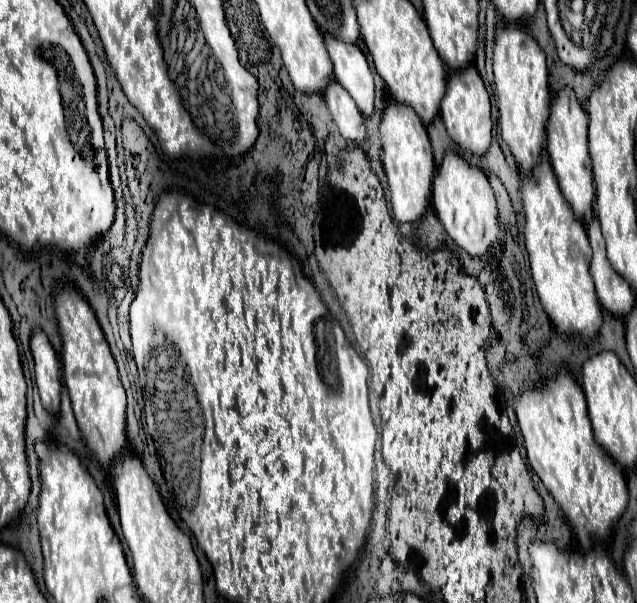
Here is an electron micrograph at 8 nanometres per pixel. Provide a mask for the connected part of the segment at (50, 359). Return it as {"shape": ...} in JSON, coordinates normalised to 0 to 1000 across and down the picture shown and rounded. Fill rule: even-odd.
{"shape":[[[53,547],[47,574],[50,574],[50,590],[53,590],[53,607],[57,607],[53,620],[57,620],[63,663],[72,683],[88,690],[94,683],[94,650],[97,650],[94,600],[66,547]]]}

